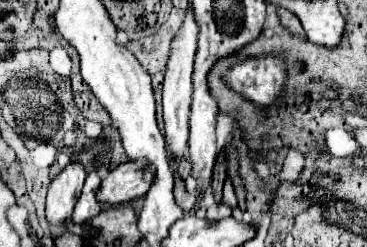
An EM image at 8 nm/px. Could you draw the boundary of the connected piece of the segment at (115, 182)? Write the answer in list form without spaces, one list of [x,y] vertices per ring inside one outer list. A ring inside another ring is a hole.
[[[128,161],[118,165],[108,173],[106,179],[102,179],[100,191],[96,193],[98,201],[102,205],[124,205],[132,199],[142,197],[152,183],[152,175],[144,175],[144,163]]]

